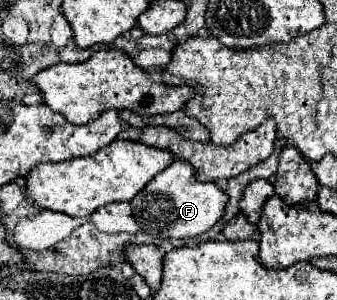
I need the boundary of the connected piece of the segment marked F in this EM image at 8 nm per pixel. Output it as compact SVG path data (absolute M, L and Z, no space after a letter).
M174 159L160 175L156 175L132 201L132 215L140 229L160 239L196 237L210 231L224 215L228 195L216 183L202 183L196 179L196 171L182 159Z

